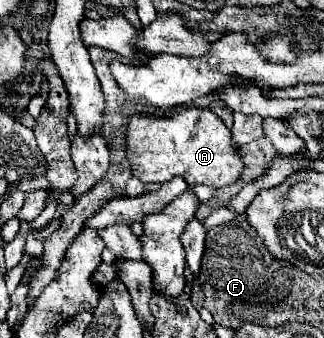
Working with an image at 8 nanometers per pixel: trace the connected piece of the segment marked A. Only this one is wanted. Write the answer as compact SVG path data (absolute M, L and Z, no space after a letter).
M184 108L170 116L134 112L126 124L126 158L130 162L132 176L142 182L156 184L182 176L190 188L196 184L224 188L234 184L244 170L230 130L208 108Z

